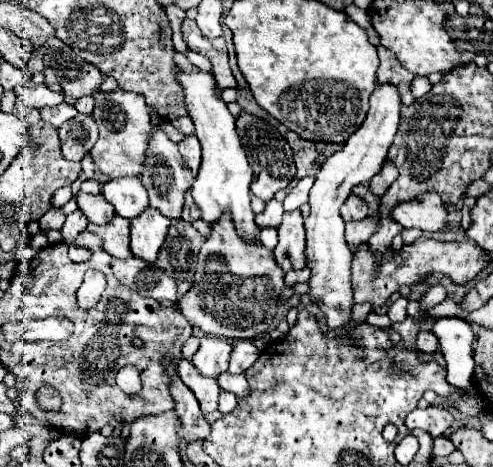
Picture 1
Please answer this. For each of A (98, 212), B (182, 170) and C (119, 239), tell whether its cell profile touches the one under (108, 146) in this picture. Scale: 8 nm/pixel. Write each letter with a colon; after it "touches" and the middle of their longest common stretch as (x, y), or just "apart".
A: apart
B: touches (146, 152)
C: apart

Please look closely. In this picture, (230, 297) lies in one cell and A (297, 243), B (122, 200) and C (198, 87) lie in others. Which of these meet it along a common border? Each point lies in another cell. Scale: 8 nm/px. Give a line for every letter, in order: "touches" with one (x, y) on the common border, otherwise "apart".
A: touches (277, 261)
B: apart
C: touches (234, 225)

